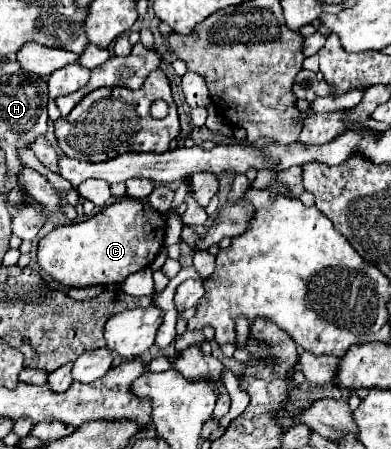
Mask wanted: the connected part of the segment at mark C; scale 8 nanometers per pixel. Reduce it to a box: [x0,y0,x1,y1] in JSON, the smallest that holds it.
[36,198,166,288]

